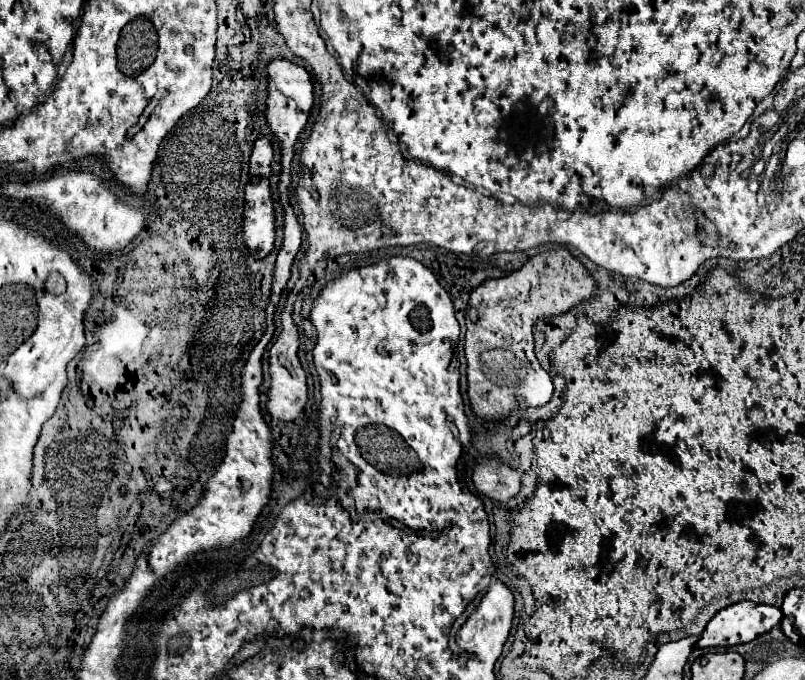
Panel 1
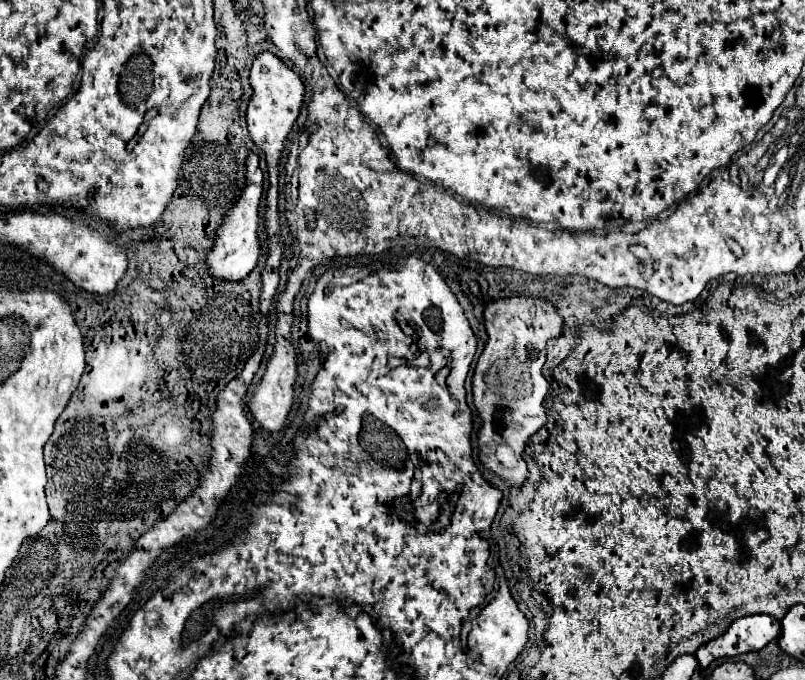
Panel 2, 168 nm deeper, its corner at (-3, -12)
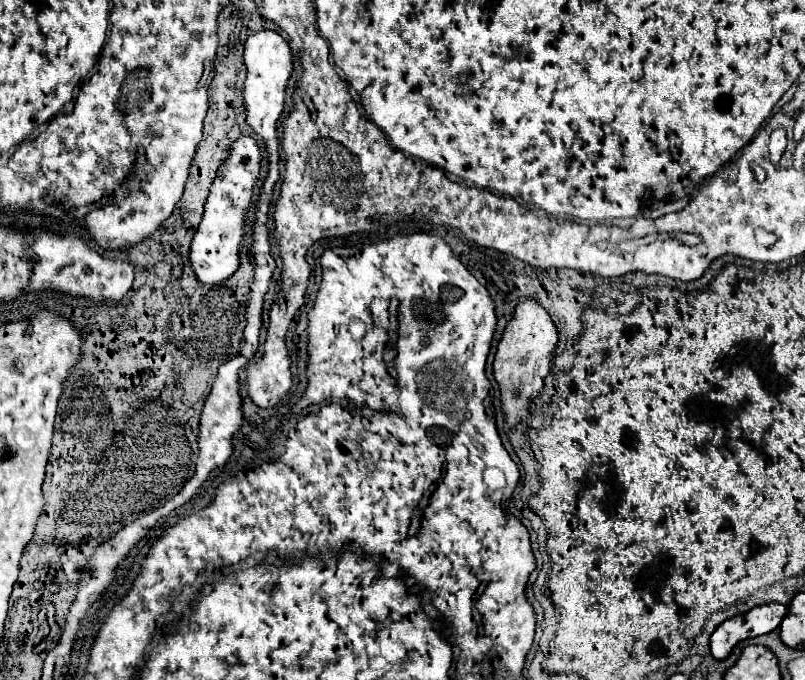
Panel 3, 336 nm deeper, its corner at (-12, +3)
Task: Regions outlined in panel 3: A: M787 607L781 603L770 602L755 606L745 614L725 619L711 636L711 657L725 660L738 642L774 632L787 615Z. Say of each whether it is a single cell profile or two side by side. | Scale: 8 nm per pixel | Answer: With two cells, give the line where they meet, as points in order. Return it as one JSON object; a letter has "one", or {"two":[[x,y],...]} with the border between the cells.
{"A":"one"}

